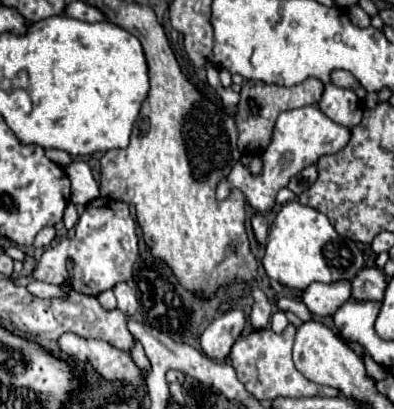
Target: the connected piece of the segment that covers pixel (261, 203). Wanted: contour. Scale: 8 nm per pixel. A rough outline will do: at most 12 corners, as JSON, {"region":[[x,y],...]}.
{"region":[[317,106],[281,112],[263,172],[237,162],[217,200],[239,188],[259,214],[321,156],[339,152],[349,130]]}

